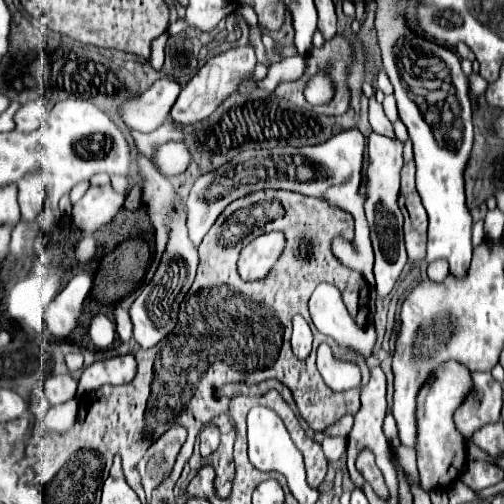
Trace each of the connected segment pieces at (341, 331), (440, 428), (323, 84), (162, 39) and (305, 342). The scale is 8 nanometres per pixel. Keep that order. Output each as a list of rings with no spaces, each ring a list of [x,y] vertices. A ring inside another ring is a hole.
[[[321,283],[309,299],[309,313],[315,327],[323,335],[333,337],[341,347],[357,349],[365,357],[371,355],[375,343],[375,327],[373,325],[367,325],[365,329],[357,327],[355,321],[349,319],[349,313],[343,307],[335,287]]]
[[[457,361],[443,363],[433,373],[433,379],[425,385],[423,395],[427,395],[427,401],[423,403],[423,407],[417,409],[417,433],[419,433],[417,465],[421,475],[421,487],[425,491],[431,491],[437,487],[449,487],[457,479],[453,477],[455,471],[459,471],[461,475],[461,471],[465,469],[465,461],[467,461],[465,437],[455,427],[453,417],[471,391],[473,391],[471,371]]]
[[[323,73],[315,75],[307,89],[305,89],[305,99],[311,103],[311,105],[323,105],[327,103],[329,99],[333,97],[333,85],[331,85],[331,79]]]
[[[165,32],[163,35],[159,35],[157,39],[153,39],[153,43],[151,43],[151,55],[149,57],[149,63],[153,65],[153,69],[161,69],[161,65],[163,65],[163,59],[165,59],[165,43],[168,40],[168,33]]]
[[[295,315],[293,317],[293,339],[291,339],[293,353],[299,359],[305,359],[311,353],[311,343],[313,343],[313,335],[311,335],[307,321],[301,315]]]

